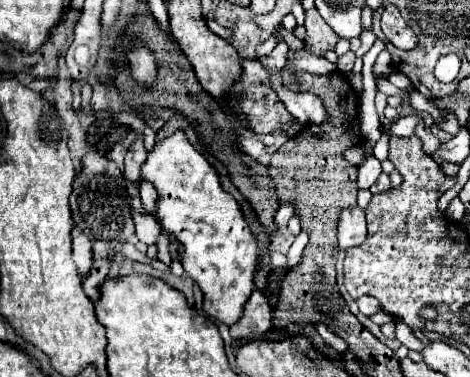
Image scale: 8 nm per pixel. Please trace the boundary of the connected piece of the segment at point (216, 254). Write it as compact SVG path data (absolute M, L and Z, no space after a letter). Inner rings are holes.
M181 130L155 142L141 166L141 180L151 182L157 190L155 218L185 248L181 264L205 294L203 310L227 326L233 324L241 316L249 292L255 290L253 278L259 258L257 240L237 200L223 190L215 168L193 148Z

